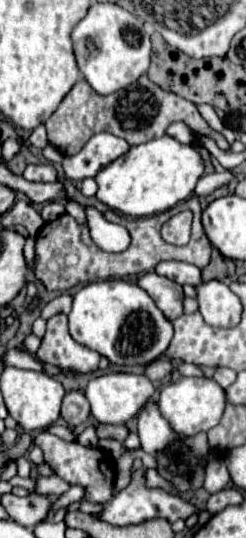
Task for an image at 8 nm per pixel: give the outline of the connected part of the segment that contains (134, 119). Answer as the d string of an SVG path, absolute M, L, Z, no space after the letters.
M146 74L142 78L138 78L136 84L130 84L126 90L118 90L108 96L96 94L86 80L76 82L72 86L72 90L60 102L58 110L46 120L44 126L48 130L48 142L60 154L72 156L72 154L78 154L78 150L82 150L82 146L88 142L88 138L98 132L110 132L114 136L124 138L130 146L134 146L134 144L144 144L148 140L164 136L166 128L172 122L186 122L186 126L196 136L210 136L222 150L228 150L228 146L230 146L220 132L212 130L204 122L196 104L162 90L160 86L150 82L150 78Z

